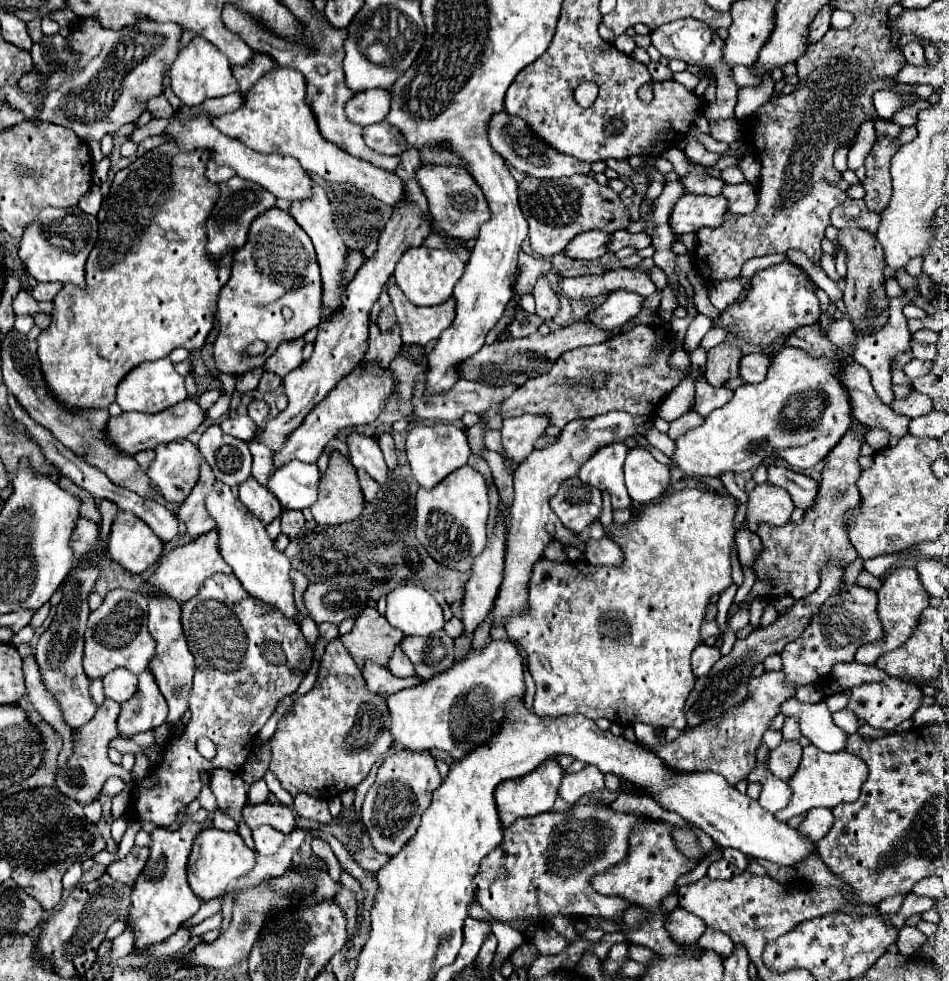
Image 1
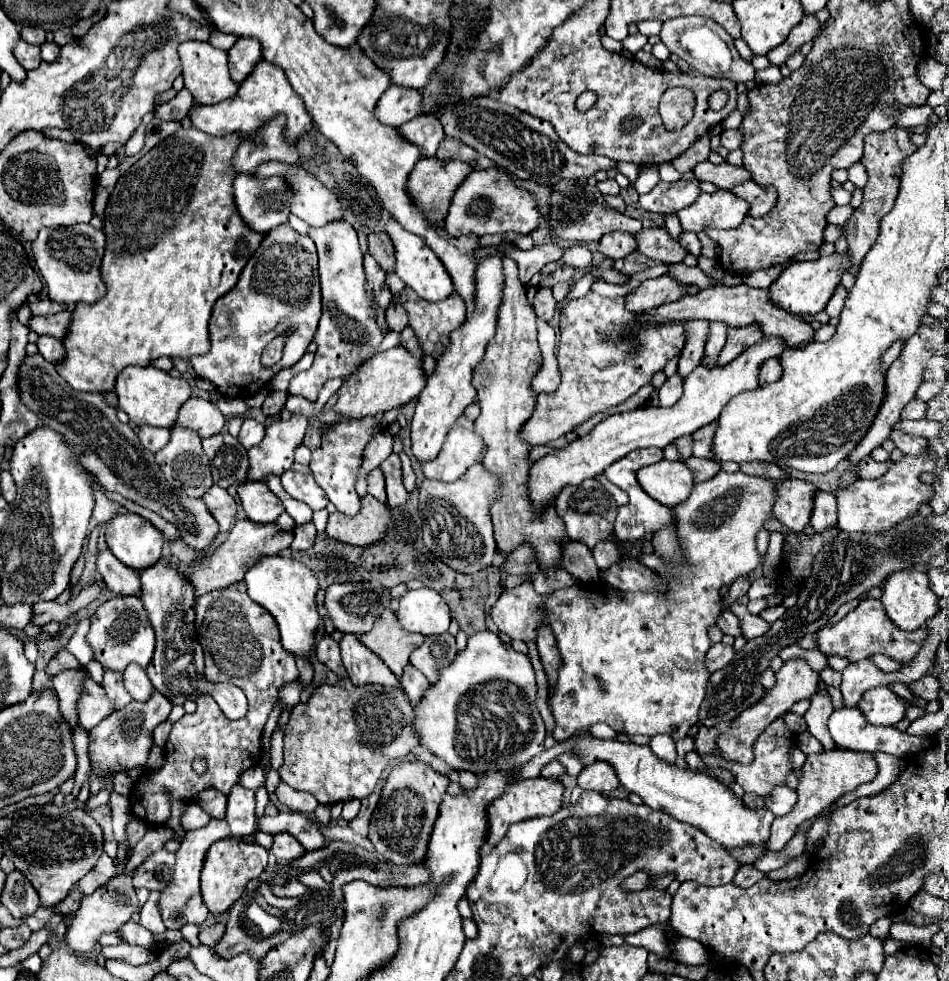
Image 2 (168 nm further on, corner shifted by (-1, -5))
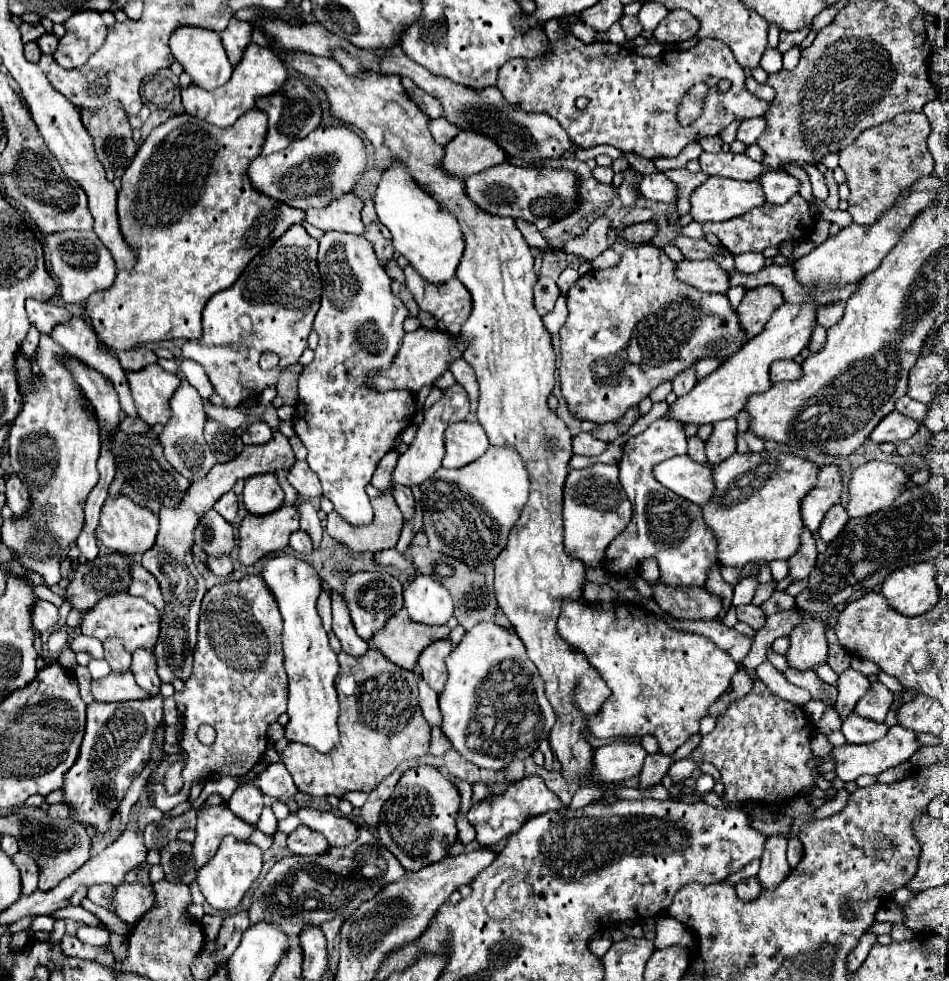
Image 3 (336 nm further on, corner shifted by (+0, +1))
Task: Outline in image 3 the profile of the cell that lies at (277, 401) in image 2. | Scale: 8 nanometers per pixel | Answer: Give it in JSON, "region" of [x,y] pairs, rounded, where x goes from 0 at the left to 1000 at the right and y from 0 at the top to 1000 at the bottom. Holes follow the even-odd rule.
{"region":[[[310,371],[301,377],[297,377],[295,381],[295,387],[291,391],[293,396],[293,402],[289,406],[289,416],[295,416],[299,412],[312,412],[312,406],[314,406],[314,396],[312,396],[312,389],[314,389],[314,381],[318,379],[318,373],[316,371]]]}

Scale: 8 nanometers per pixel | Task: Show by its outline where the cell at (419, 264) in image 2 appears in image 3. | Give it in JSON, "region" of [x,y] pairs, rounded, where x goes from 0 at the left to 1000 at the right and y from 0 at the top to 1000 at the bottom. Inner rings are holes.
{"region":[[[415,165],[413,171],[403,177],[394,206],[400,226],[413,236],[415,255],[424,259],[449,287],[466,290],[478,283],[483,263],[487,263],[489,255],[485,230],[472,214],[466,214],[462,206],[451,202],[451,198],[434,186],[421,165]]]}

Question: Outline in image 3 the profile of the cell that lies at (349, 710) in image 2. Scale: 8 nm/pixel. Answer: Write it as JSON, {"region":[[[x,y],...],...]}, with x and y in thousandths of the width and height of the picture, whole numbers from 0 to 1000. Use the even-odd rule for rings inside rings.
{"region":[[[390,661],[381,671],[369,671],[358,665],[356,673],[358,689],[362,689],[362,693],[354,693],[358,716],[356,758],[346,769],[337,769],[316,756],[306,756],[295,767],[295,775],[308,789],[314,805],[329,811],[392,807],[421,777],[447,771],[453,758],[453,738],[447,734],[440,720],[440,687],[415,679],[394,661]]]}

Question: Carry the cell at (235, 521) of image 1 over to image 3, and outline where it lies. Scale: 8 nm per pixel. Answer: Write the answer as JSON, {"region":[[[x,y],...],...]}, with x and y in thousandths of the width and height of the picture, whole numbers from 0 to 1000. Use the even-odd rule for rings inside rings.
{"region":[[[293,565],[285,569],[276,583],[276,591],[293,614],[299,642],[297,642],[297,659],[301,669],[301,685],[303,685],[303,730],[301,752],[306,756],[318,756],[322,760],[333,762],[335,767],[348,767],[356,756],[356,712],[352,703],[352,691],[358,685],[358,677],[354,667],[346,656],[344,642],[339,640],[339,632],[333,622],[333,612],[339,603],[339,589],[331,581],[329,575],[310,569],[306,565]]]}

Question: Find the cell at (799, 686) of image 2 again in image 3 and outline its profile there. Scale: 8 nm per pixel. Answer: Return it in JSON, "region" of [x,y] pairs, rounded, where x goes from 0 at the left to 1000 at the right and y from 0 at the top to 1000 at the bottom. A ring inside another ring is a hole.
{"region":[[[849,634],[835,642],[832,661],[828,665],[830,681],[845,685],[870,677],[872,654],[868,650],[868,642],[868,634]]]}

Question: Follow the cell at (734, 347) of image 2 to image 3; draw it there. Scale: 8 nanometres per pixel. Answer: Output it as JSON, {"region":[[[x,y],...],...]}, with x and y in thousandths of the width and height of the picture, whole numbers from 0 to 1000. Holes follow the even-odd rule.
{"region":[[[799,292],[788,296],[776,316],[780,334],[784,336],[784,345],[795,345],[811,326],[813,318],[824,310],[824,300],[816,292]]]}

